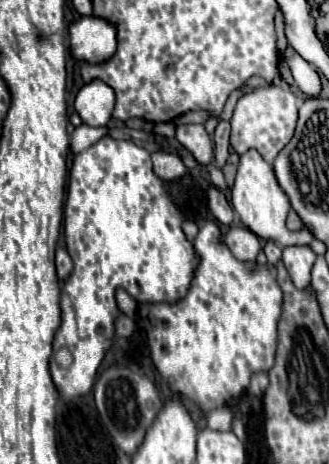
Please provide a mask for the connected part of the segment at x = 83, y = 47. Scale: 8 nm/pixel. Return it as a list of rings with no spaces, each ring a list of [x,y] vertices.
[[[83,16],[69,26],[69,46],[77,60],[103,62],[115,54],[115,26],[95,16]]]

